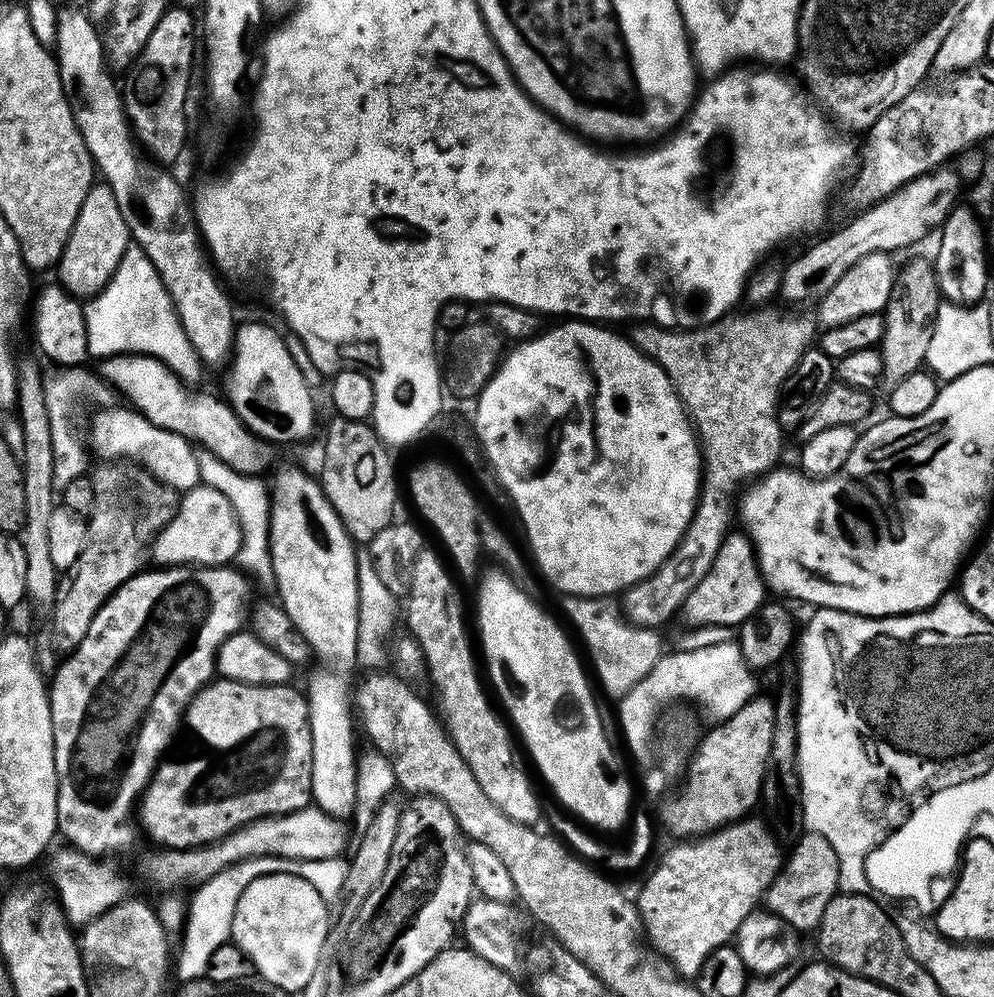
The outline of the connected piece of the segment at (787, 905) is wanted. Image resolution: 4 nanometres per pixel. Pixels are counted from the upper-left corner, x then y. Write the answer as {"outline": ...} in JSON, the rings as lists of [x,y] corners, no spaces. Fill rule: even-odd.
{"outline":[[[805,831],[780,865],[780,872],[768,887],[767,911],[782,920],[788,928],[800,934],[819,929],[826,906],[838,895],[840,867],[834,846],[822,838],[822,834]],[[768,904],[768,905],[767,905]]]}

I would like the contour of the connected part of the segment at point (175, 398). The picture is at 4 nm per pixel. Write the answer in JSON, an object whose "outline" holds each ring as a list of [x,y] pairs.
{"outline":[[[121,354],[105,357],[99,373],[109,381],[122,396],[132,401],[131,405],[143,414],[150,423],[170,432],[178,433],[191,443],[199,444],[212,452],[217,461],[248,475],[257,475],[262,470],[262,448],[257,437],[246,428],[241,417],[235,415],[227,401],[204,392],[190,393],[183,381],[160,360],[139,354]]]}

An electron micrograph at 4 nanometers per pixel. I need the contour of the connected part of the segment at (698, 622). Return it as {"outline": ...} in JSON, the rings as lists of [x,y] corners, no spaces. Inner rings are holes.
{"outline":[[[732,530],[724,537],[722,546],[716,549],[714,562],[706,578],[702,578],[702,582],[698,582],[694,590],[690,590],[682,609],[682,617],[684,616],[688,626],[732,630],[763,607],[766,603],[764,592],[766,593],[766,585],[764,576],[760,573],[760,564],[756,560],[756,549],[747,535]]]}

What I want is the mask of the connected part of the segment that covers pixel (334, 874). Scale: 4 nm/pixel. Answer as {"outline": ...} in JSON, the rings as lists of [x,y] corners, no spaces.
{"outline":[[[251,856],[248,859],[237,861],[222,869],[218,874],[214,874],[209,880],[201,883],[196,893],[193,894],[192,900],[186,904],[186,923],[182,933],[184,941],[180,944],[180,957],[175,957],[178,964],[178,976],[182,980],[196,980],[199,976],[203,977],[210,966],[210,954],[214,950],[225,947],[229,943],[234,926],[234,910],[238,906],[238,898],[242,898],[242,890],[254,882],[254,878],[262,878],[270,874],[279,872],[289,872],[298,878],[306,878],[318,894],[326,902],[335,901],[340,895],[344,885],[344,874],[346,864],[343,859],[331,860],[290,860],[286,857],[276,856]]]}

